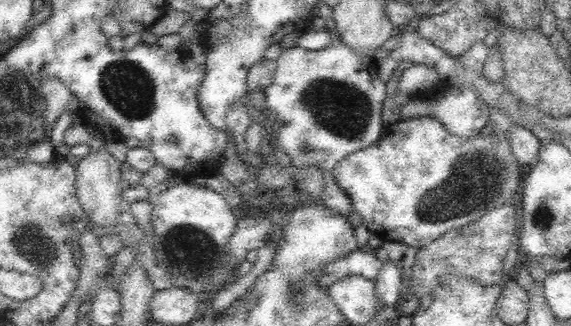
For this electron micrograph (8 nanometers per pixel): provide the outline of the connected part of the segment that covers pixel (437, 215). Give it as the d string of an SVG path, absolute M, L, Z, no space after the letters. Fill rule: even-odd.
M416 116L388 124L376 143L336 163L333 176L352 199L362 223L372 234L385 241L398 241L416 248L427 246L448 231L462 229L484 213L508 203L522 185L518 182L520 163L508 138L494 131L489 135L478 133L464 138L447 131L441 121L432 116Z

